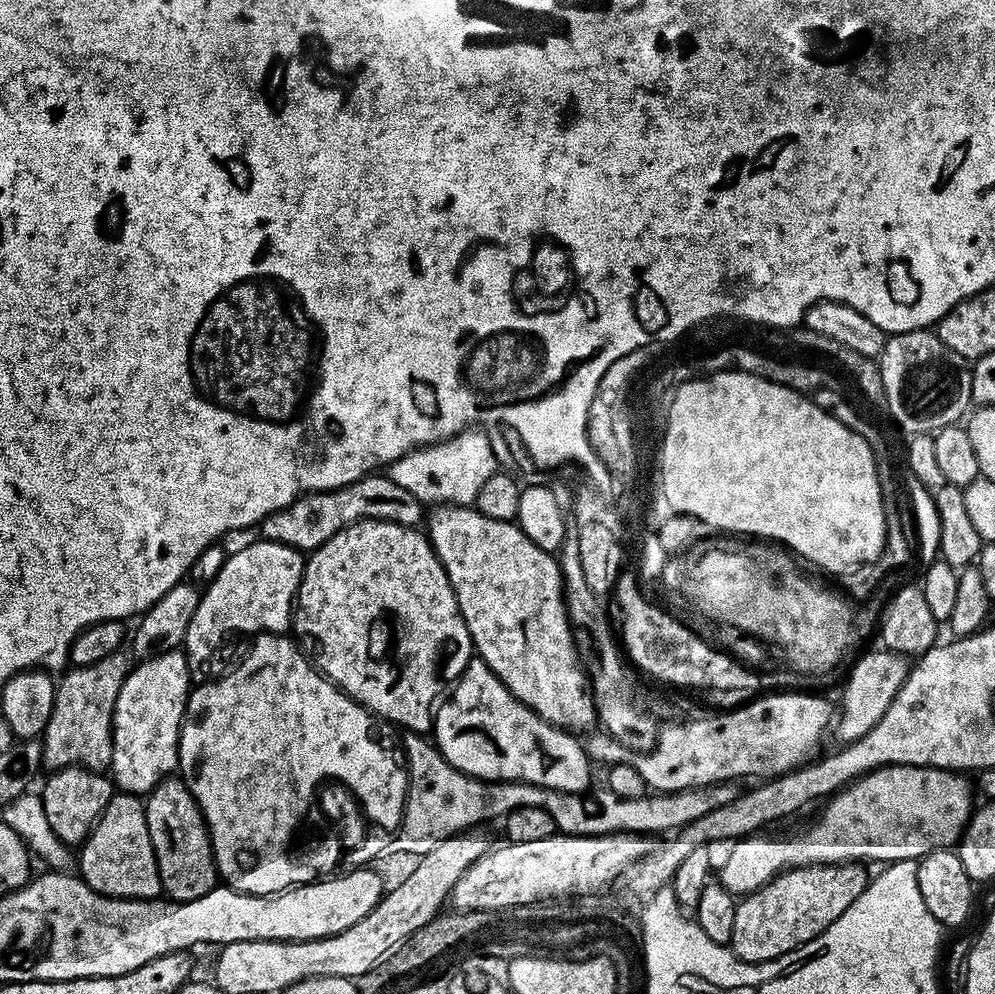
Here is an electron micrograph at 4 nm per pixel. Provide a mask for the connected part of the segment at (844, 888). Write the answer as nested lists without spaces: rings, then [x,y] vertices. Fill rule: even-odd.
[[[860,862],[846,864],[807,864],[801,868],[790,868],[775,876],[765,888],[759,888],[756,892],[749,892],[736,905],[734,914],[734,930],[732,953],[740,960],[751,964],[761,964],[767,960],[777,960],[782,954],[790,954],[796,948],[800,948],[806,942],[818,938],[822,930],[826,930],[850,907],[850,902],[866,890],[870,879],[865,865]]]

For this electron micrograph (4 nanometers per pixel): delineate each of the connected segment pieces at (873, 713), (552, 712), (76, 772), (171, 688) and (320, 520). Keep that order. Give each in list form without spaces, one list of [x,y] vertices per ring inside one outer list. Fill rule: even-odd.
[[[868,652],[856,665],[851,665],[852,673],[848,676],[848,685],[844,688],[844,713],[839,713],[834,724],[834,732],[841,736],[841,741],[851,742],[862,738],[876,725],[878,718],[886,714],[890,702],[898,694],[908,676],[910,660],[899,652]]]
[[[472,506],[433,507],[427,517],[427,524],[427,538],[450,578],[450,586],[456,595],[458,610],[466,622],[468,632],[472,636],[472,647],[475,655],[484,660],[486,666],[490,666],[492,673],[507,686],[510,694],[514,694],[514,698],[518,698],[521,704],[535,710],[545,722],[553,724],[555,728],[563,728],[573,734],[581,734],[580,732],[584,731],[584,733],[587,733],[589,731],[589,729],[587,730],[588,712],[590,716],[590,681],[582,663],[582,657],[576,650],[576,637],[572,630],[572,624],[568,621],[568,605],[564,603],[564,579],[560,573],[559,559],[553,553],[544,552],[538,546],[534,546],[534,542],[530,542],[530,538],[526,538],[526,534],[520,529],[519,524],[511,520],[486,518]]]
[[[63,766],[44,784],[42,795],[46,818],[54,834],[69,846],[79,846],[88,839],[114,795],[114,784],[107,775],[91,772],[86,766]]]
[[[183,651],[157,652],[148,660],[141,660],[122,682],[112,715],[111,779],[122,792],[147,794],[177,771],[180,762],[180,726],[184,723],[184,708],[188,704],[188,667],[190,661]]]
[[[369,474],[341,488],[328,492],[309,492],[300,496],[290,506],[270,514],[260,521],[258,532],[263,539],[282,542],[305,554],[311,554],[322,547],[334,534],[361,520],[385,520],[391,524],[401,524],[403,528],[416,528],[425,519],[426,508],[410,490],[398,486],[391,475]]]

